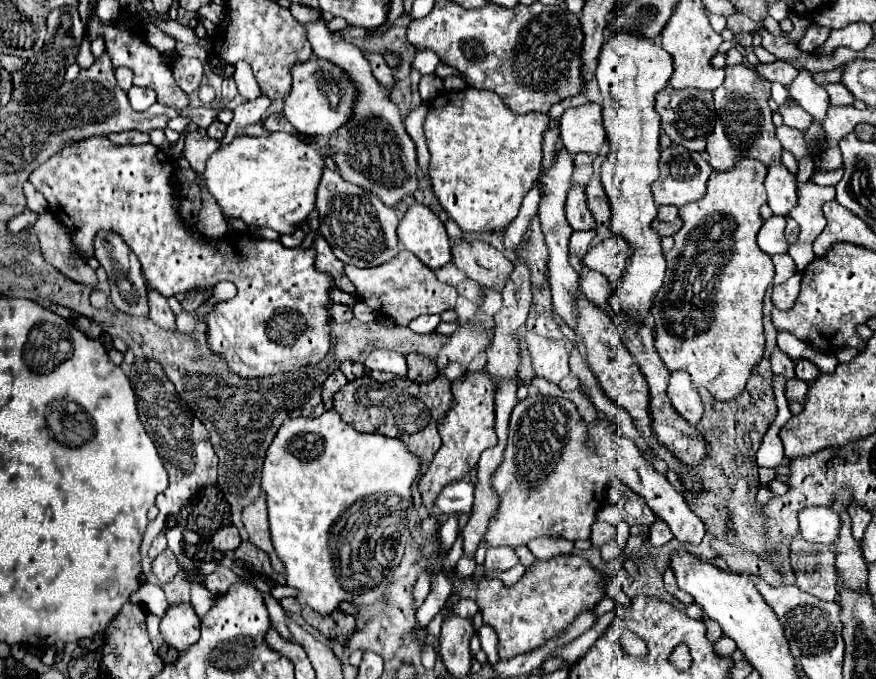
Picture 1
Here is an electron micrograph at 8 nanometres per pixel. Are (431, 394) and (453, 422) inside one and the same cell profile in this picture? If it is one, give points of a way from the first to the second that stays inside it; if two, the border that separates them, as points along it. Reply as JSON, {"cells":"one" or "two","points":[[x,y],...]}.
{"cells":"two","points":[[420,475],[426,472],[426,469],[441,447],[442,438],[438,427],[439,422],[445,418],[447,412],[454,406],[453,382]]}

